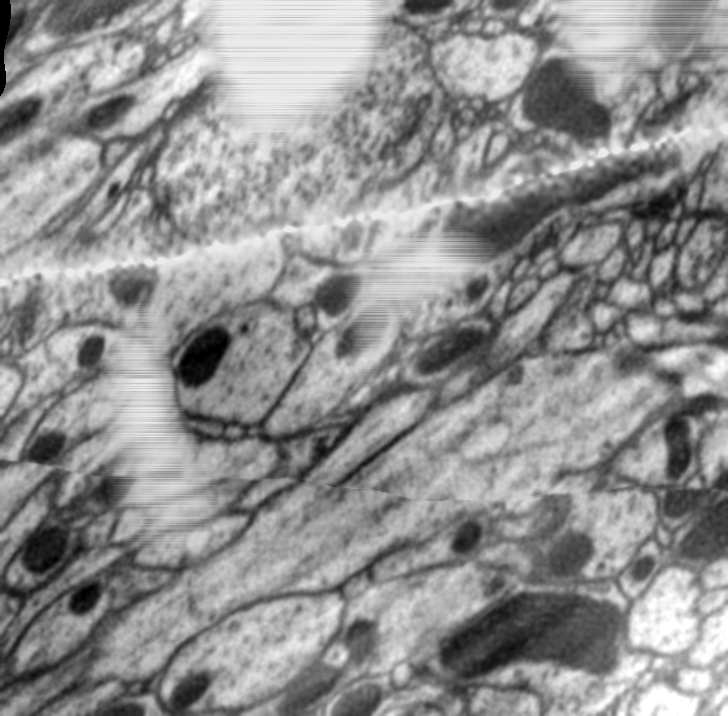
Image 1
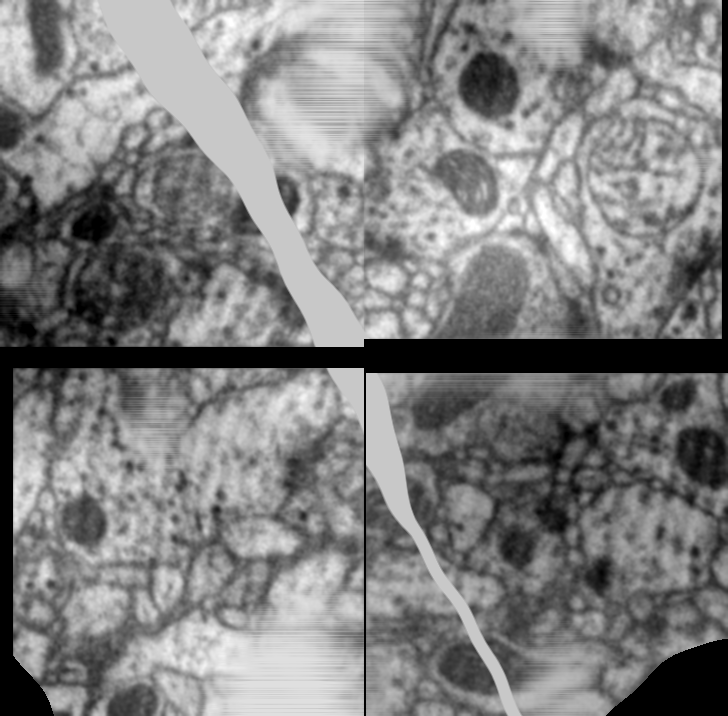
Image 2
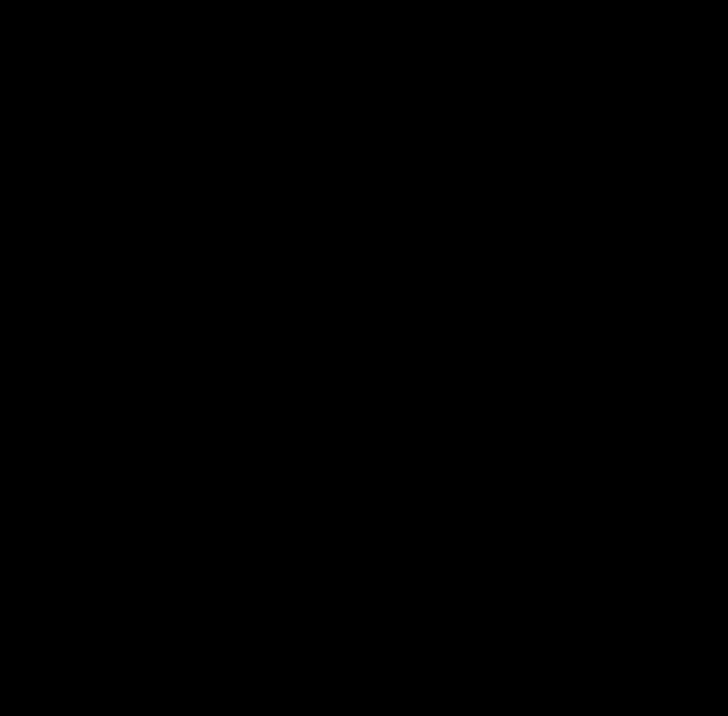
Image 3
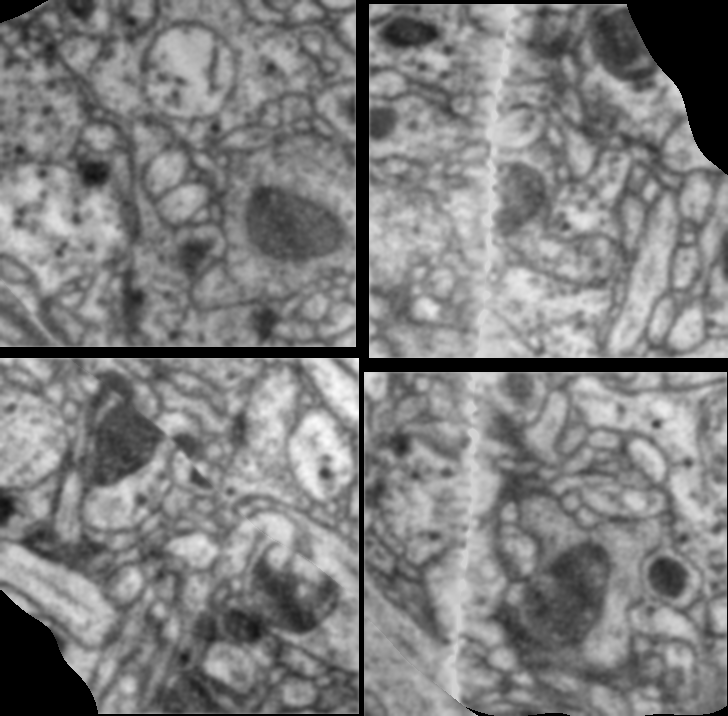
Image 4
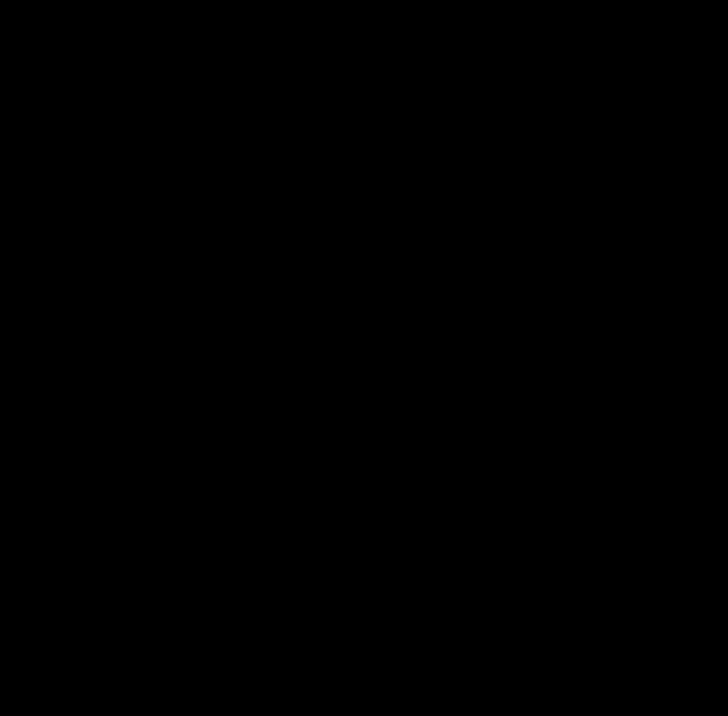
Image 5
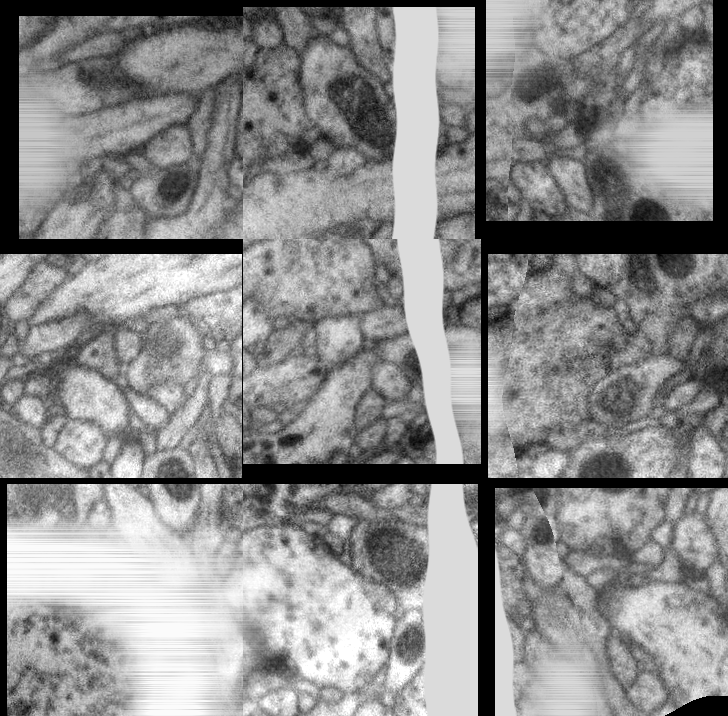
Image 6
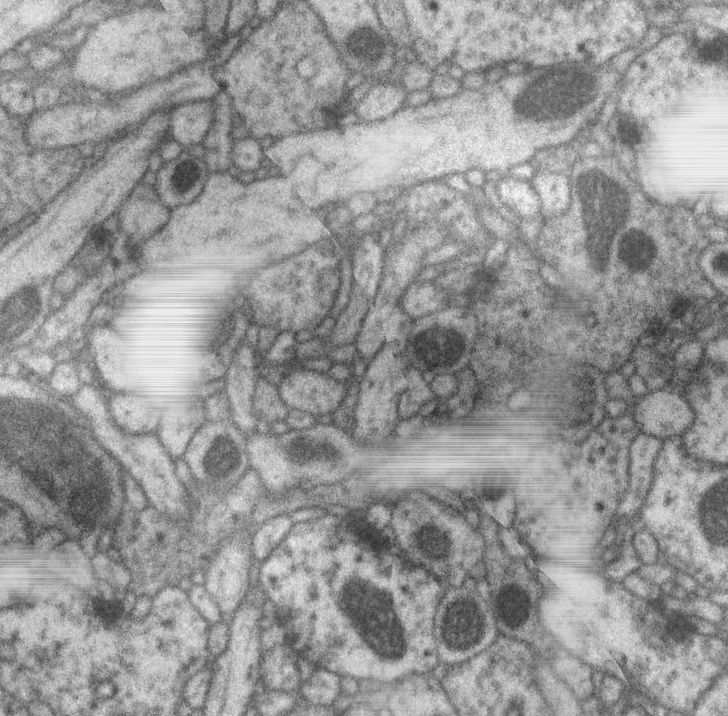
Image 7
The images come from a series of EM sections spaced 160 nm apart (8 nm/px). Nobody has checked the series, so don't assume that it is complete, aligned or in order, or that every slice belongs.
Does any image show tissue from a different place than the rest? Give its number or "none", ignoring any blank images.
1

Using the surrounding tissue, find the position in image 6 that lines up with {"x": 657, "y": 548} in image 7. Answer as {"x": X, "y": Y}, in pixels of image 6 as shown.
{"x": 717, "y": 552}

